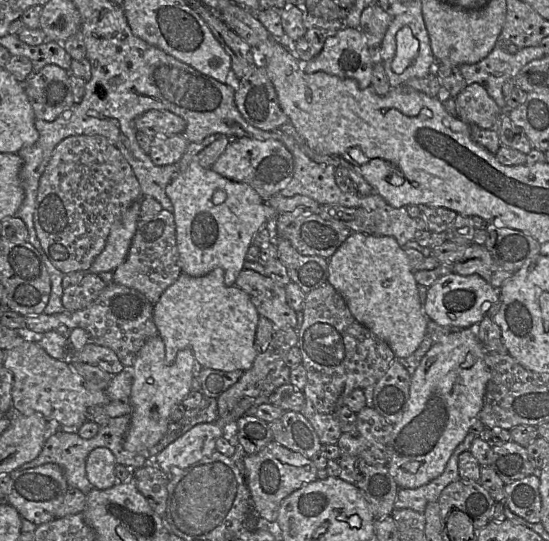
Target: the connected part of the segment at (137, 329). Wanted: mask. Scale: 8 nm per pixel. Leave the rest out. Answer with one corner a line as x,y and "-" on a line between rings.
115,283
107,285
99,296
86,308
53,315
24,316
26,329
39,336
65,325
69,329
81,328
86,331
89,342
110,348
125,368
131,368
135,358
145,342
157,335
153,322
153,304
140,292

